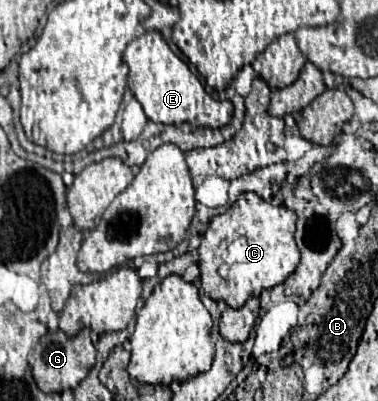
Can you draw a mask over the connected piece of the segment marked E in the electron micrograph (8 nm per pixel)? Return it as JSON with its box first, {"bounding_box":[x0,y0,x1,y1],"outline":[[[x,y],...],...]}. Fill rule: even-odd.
{"bounding_box":[124,31,232,127],"outline":[[[148,31],[136,37],[124,53],[124,61],[130,67],[128,83],[134,97],[144,107],[144,113],[154,123],[194,123],[204,127],[224,127],[232,119],[232,103],[216,101],[208,95],[200,79],[188,69],[188,65],[172,53],[160,31]]]}

